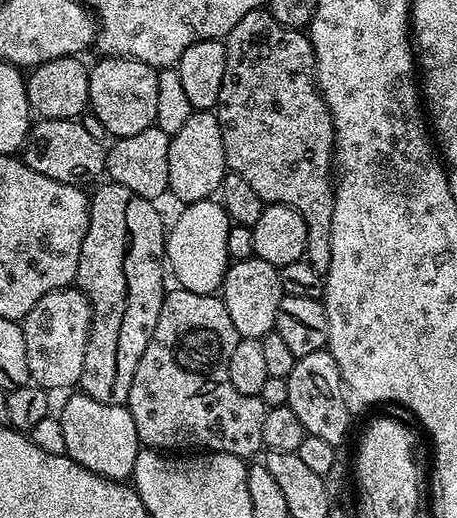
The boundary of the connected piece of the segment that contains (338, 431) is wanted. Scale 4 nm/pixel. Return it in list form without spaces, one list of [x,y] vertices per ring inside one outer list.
[[[314,352],[296,359],[293,370],[287,376],[289,398],[286,404],[297,414],[307,435],[322,438],[339,446],[351,428],[351,412],[347,409],[349,397],[343,386],[341,370],[330,352]]]

